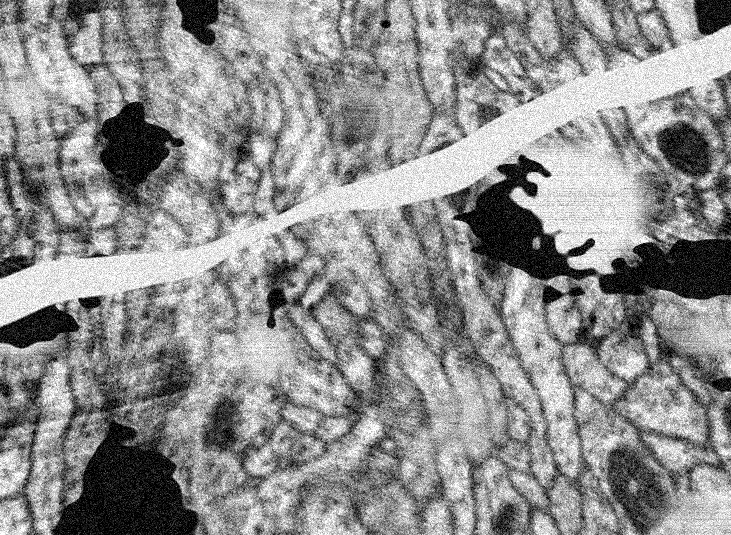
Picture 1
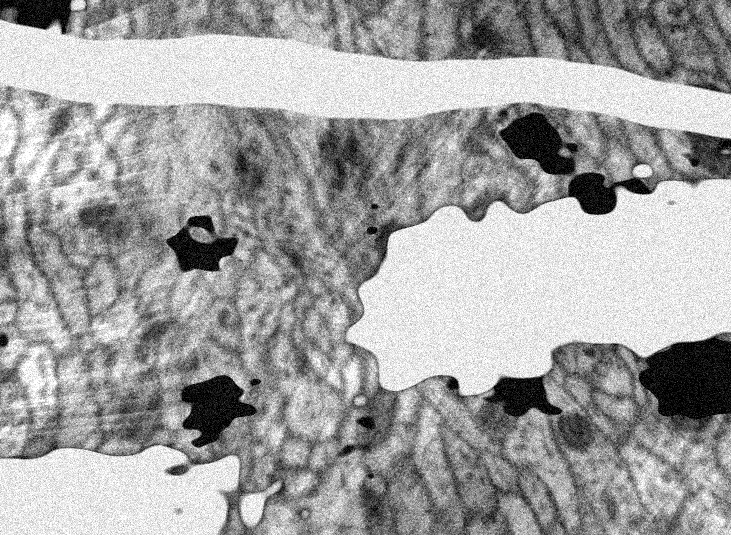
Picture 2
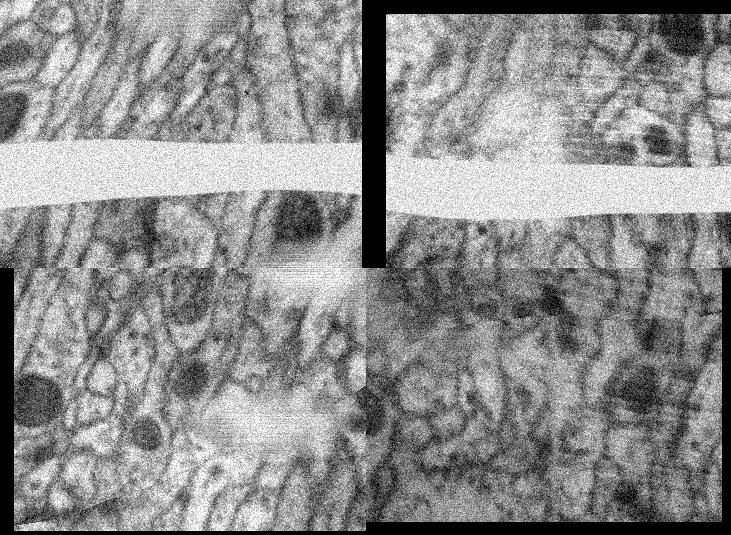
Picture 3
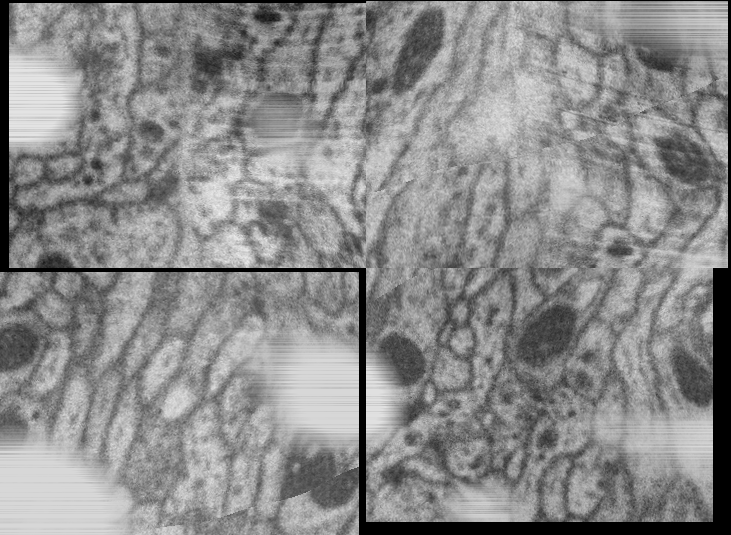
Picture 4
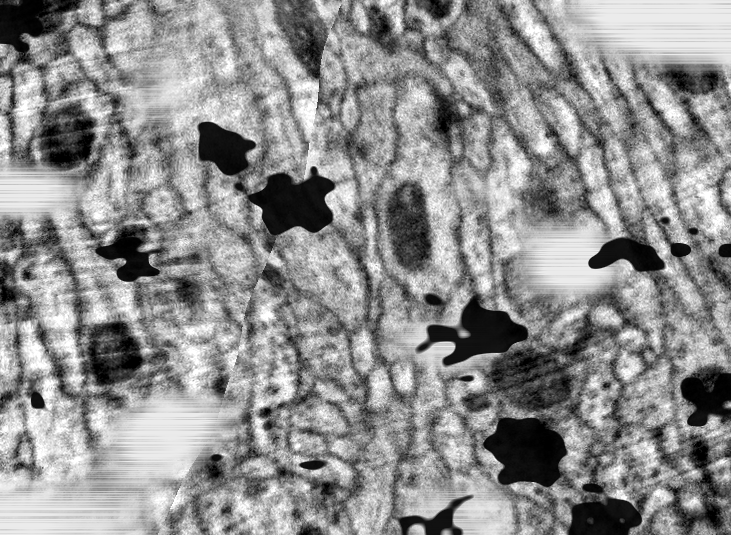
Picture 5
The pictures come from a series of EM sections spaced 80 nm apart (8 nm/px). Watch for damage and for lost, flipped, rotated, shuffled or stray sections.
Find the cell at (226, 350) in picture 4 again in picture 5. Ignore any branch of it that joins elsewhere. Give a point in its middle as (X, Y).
(465, 84)

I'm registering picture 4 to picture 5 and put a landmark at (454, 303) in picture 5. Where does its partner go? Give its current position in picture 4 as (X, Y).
(290, 534)

